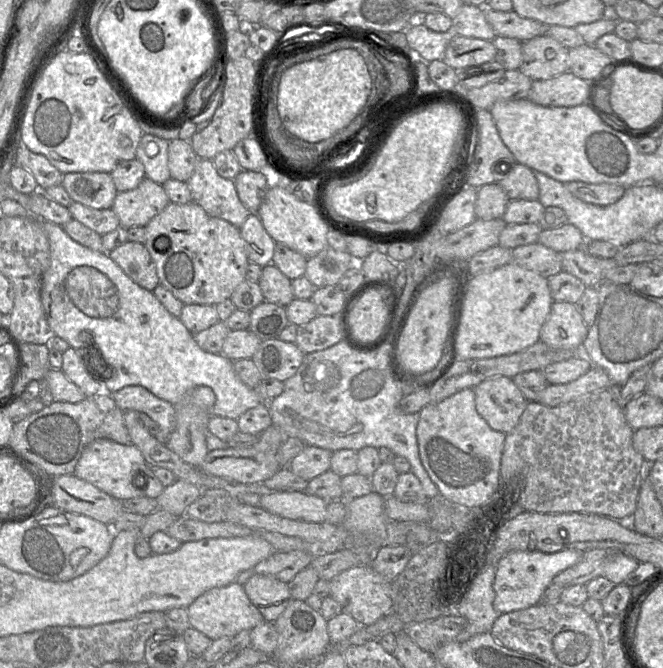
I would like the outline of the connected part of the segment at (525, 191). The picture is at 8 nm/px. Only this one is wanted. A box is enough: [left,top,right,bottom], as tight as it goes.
[497,162,539,200]

